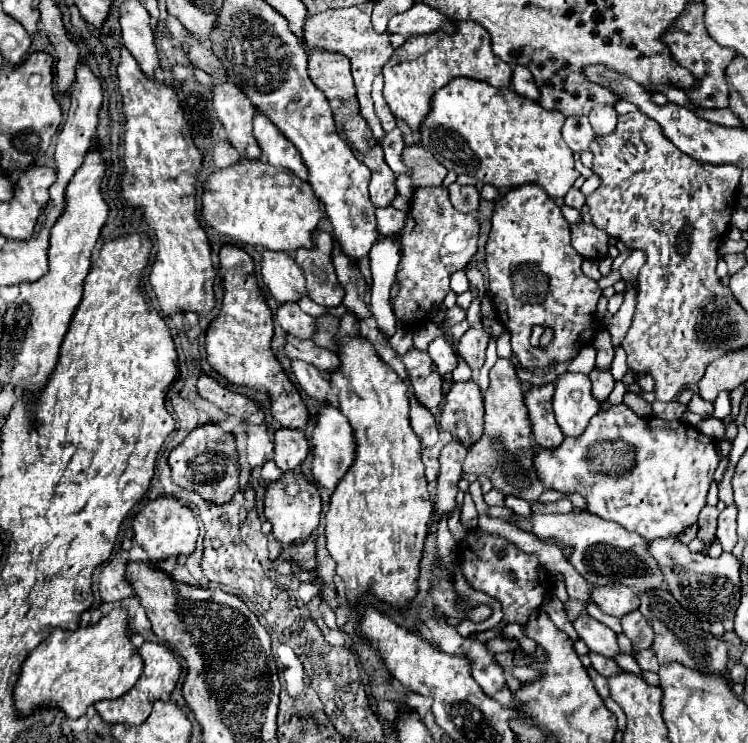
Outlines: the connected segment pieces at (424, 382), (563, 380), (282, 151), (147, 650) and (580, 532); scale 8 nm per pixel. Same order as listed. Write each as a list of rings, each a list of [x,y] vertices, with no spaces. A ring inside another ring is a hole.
[[[410,349],[402,357],[410,385],[414,387],[414,397],[418,399],[420,405],[426,409],[436,409],[442,401],[442,377],[434,369],[434,361],[430,361],[428,353],[420,353],[416,349]]]
[[[562,373],[556,377],[556,391],[554,391],[554,413],[556,421],[564,435],[576,437],[580,435],[590,417],[600,411],[602,403],[594,399],[590,391],[590,379],[582,373]]]
[[[256,113],[254,117],[254,137],[262,149],[262,157],[274,165],[292,171],[302,181],[308,179],[308,169],[296,151],[296,147],[272,125],[268,117],[262,117],[262,113]]]
[[[144,643],[140,649],[138,649],[142,661],[144,661],[144,671],[140,675],[140,679],[136,681],[136,685],[124,693],[122,697],[118,699],[112,699],[112,701],[98,701],[94,707],[98,711],[98,715],[114,725],[114,723],[128,723],[128,725],[142,725],[146,721],[146,717],[150,715],[150,709],[152,709],[152,703],[158,701],[158,699],[168,699],[170,693],[174,691],[176,687],[176,681],[180,677],[180,663],[178,659],[174,657],[174,653],[166,647],[166,645],[160,645],[160,643]]]
[[[490,507],[488,517],[502,519],[506,523],[516,525],[518,529],[536,535],[540,541],[554,541],[556,547],[572,547],[572,555],[568,561],[572,567],[588,579],[590,585],[608,585],[610,581],[624,583],[628,587],[634,587],[638,591],[646,589],[660,589],[664,585],[664,577],[650,553],[646,551],[646,539],[638,537],[636,533],[630,533],[622,529],[622,525],[614,521],[604,521],[598,515],[592,515],[588,511],[580,513],[564,513],[564,515],[538,515],[532,513],[530,517],[516,515],[508,507]]]

